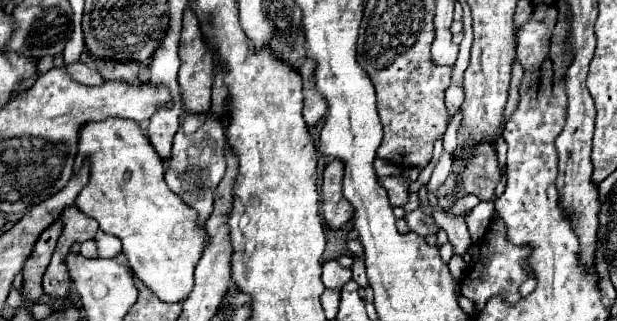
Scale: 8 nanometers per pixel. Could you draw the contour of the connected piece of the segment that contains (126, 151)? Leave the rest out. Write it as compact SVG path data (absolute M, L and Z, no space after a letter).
M106 118L106 120L102 120L102 122L88 122L88 124L84 124L84 126L80 128L80 134L78 134L78 154L76 154L76 160L74 160L74 170L80 170L84 164L90 166L90 180L88 180L88 184L82 188L82 192L78 194L78 198L76 198L76 208L82 210L86 216L94 218L106 234L114 234L116 238L120 238L120 242L122 242L122 252L124 252L124 256L128 258L128 264L132 266L134 274L136 274L150 290L154 290L154 294L156 294L160 300L164 300L164 302L182 302L182 300L190 294L190 290L192 290L192 286L194 286L194 274L192 274L192 272L194 272L194 266L196 266L198 258L202 256L204 242L206 242L206 232L196 226L196 212L190 210L190 206L186 206L186 204L166 186L166 182L164 182L164 164L162 164L162 160L158 158L158 154L154 152L150 140L142 134L140 126L138 126L134 120Z

